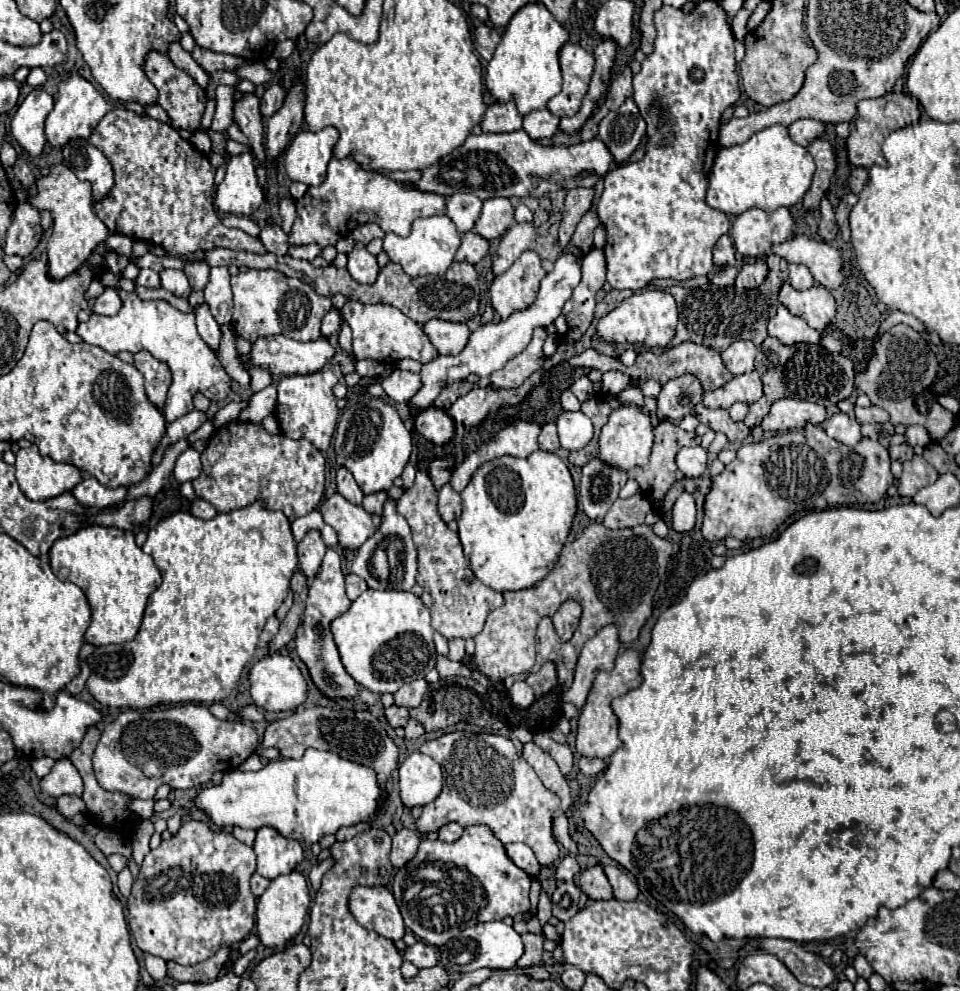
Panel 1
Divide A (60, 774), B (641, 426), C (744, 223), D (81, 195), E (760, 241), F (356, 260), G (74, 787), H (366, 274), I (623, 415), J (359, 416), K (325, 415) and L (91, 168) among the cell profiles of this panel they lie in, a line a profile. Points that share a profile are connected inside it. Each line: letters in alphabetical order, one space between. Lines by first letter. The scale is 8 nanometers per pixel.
A G
B I
C E
D
F H
J
K
L

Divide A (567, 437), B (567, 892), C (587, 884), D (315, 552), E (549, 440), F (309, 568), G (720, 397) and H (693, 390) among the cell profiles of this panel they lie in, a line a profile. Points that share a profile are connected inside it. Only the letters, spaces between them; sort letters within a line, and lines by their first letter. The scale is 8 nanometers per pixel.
A
B
C
D F
E
G
H

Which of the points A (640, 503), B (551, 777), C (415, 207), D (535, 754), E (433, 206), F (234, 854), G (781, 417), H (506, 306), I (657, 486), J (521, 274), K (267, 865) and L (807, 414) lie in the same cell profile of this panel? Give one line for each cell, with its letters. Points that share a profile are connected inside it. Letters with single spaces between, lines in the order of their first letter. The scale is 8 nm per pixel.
A
B D
C E
F
G L
H J
I
K

